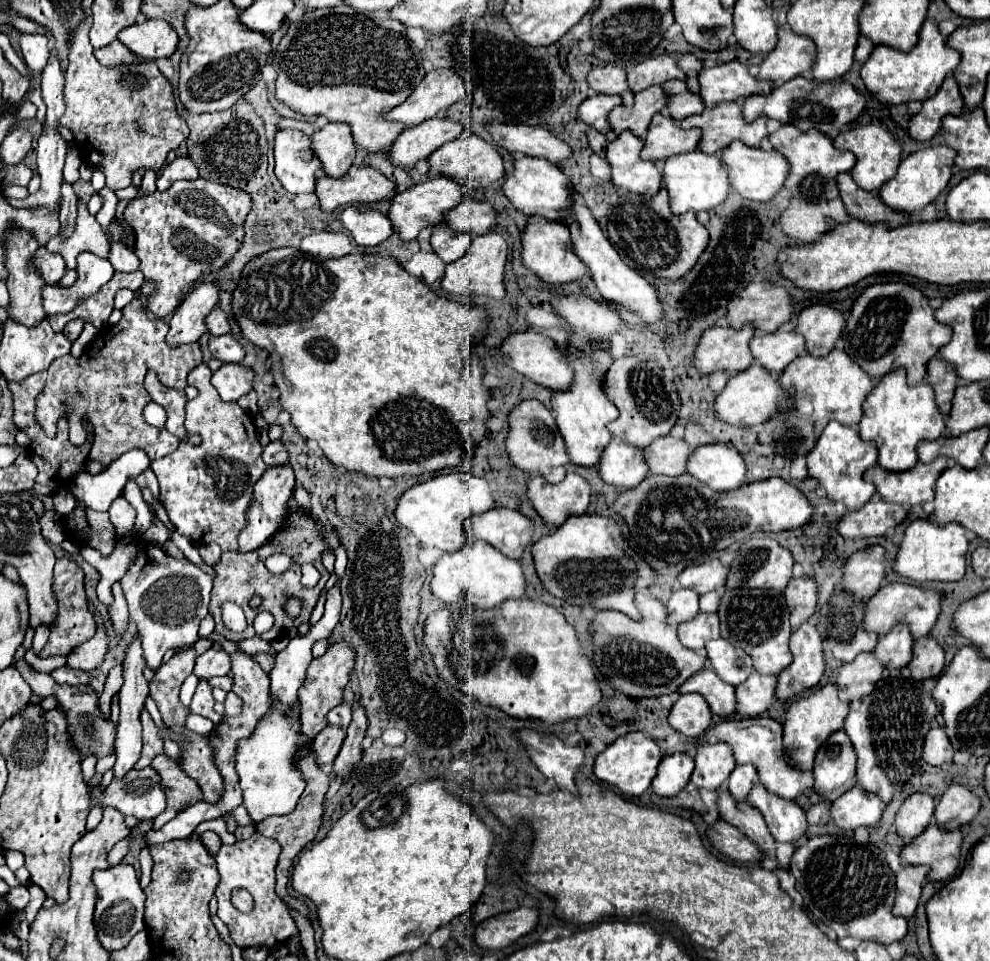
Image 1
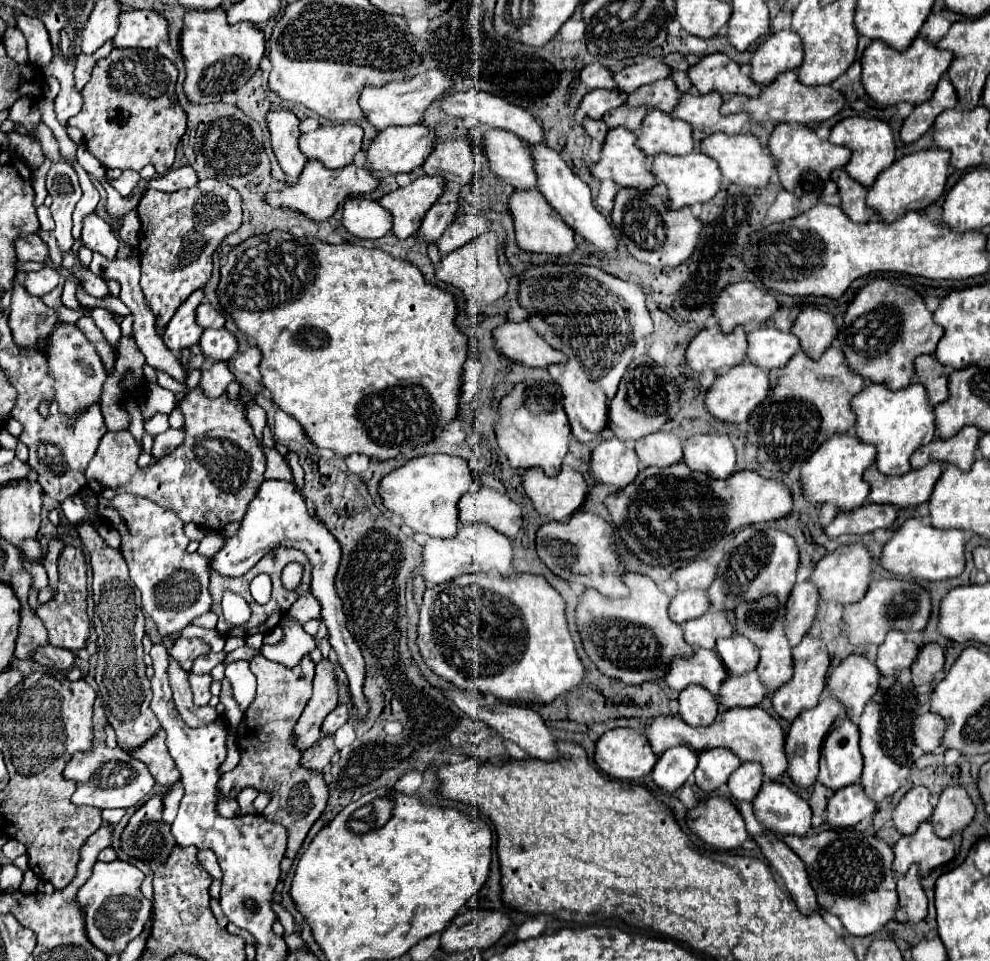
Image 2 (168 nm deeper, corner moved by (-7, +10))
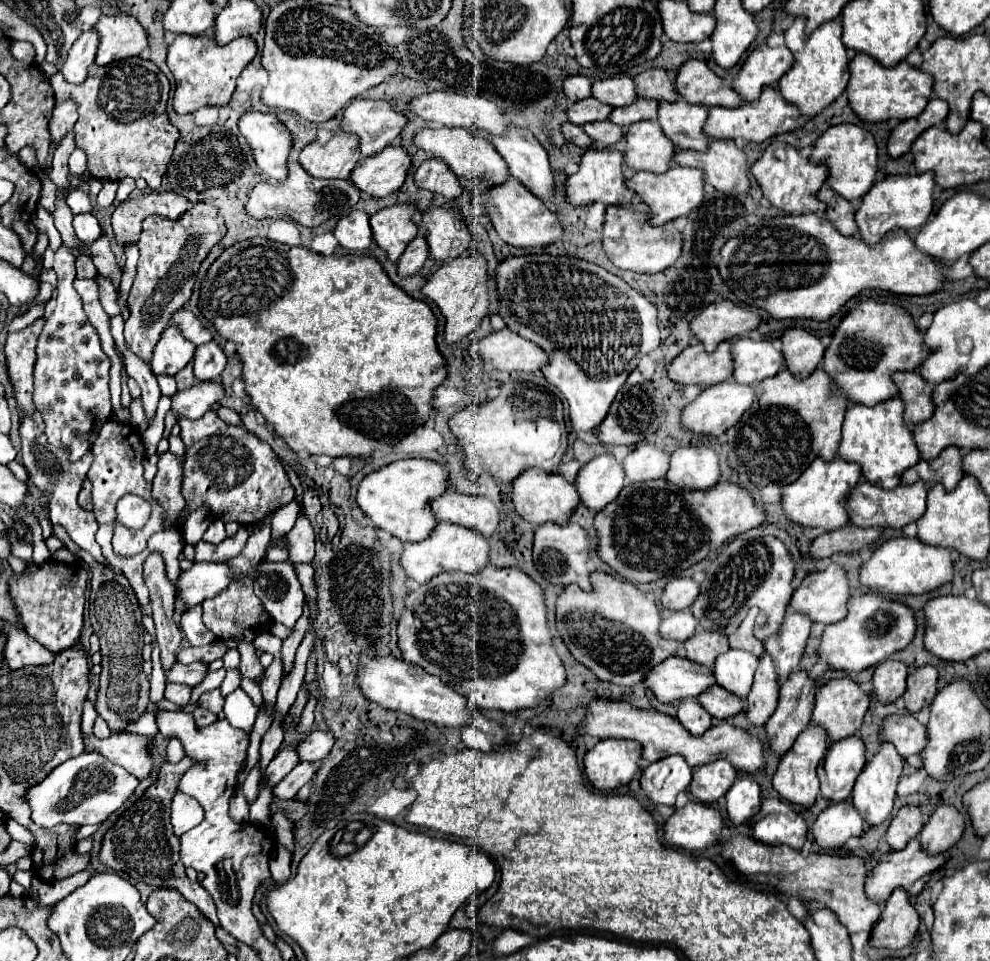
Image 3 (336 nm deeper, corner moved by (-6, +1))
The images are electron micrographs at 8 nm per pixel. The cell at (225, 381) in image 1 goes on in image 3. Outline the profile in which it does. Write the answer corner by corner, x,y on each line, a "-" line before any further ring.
207,380
207,382
197,382
195,386
177,392
173,396
173,410
175,416
185,416
185,418
201,418
213,404
217,404
225,396
225,388
221,382

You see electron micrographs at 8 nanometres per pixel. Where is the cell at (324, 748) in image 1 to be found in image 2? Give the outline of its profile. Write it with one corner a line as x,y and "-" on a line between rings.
320,737
310,749
306,749
306,751
302,753
300,765
302,765
304,769
322,771
336,753
338,753
338,749
336,749
336,745
334,745
334,737

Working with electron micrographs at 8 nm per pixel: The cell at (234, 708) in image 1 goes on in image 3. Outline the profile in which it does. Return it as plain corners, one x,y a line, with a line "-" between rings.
211,690
211,692
207,692
207,694
203,694
199,698
199,704
203,708
207,708
209,712
213,712
213,714
221,714
223,704
225,704
225,698
221,696
221,690

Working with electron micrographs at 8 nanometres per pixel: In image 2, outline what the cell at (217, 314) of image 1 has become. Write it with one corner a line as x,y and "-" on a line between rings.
200,303
196,309
196,323
204,329
222,329
224,327
224,317
220,311
210,307
210,303

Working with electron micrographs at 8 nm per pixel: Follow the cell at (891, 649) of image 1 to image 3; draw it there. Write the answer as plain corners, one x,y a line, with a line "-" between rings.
885,660
877,664
873,672
873,694
877,694
877,698
883,704
897,700
905,692
907,674
909,674
909,668
903,662

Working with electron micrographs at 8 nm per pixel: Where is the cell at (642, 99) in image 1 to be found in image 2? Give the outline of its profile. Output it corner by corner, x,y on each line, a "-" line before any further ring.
620,105
618,109
612,109
610,113
606,113
602,117
602,121
610,127
610,129
616,129
616,127
626,127
630,129
632,133
636,133
640,129
640,123
642,123
642,117
646,115
646,109
630,109
628,105

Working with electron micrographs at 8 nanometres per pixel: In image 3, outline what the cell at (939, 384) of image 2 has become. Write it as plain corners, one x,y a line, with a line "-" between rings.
917,370
913,372
895,372
893,382
899,388
901,400
905,402
905,422
921,424
933,416
933,384
925,382

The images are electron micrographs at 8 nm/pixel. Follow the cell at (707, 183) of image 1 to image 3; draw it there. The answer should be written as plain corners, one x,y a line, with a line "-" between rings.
671,166
665,174
655,172
637,172
631,180
627,180
627,186
635,190
651,208
651,224
663,226
665,222
671,222
679,216
689,214
697,206
701,206
705,196
705,172
697,168
685,168
685,166

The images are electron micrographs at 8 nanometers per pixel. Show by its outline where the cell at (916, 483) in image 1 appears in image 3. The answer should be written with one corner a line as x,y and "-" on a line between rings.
861,480
849,496
849,518
853,524
861,528
883,526
883,524
891,528
903,528
909,522
917,522
925,514
925,504
927,504
927,484
925,482
915,482
911,486
897,486
893,490
885,490
875,484
869,484
867,480

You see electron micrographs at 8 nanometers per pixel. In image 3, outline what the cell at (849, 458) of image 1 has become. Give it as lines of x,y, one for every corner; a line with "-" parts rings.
817,458
793,484
787,484
783,488
783,510
785,514
801,524
801,526
813,526
813,528
823,528
825,532
837,530
845,524
849,524
849,514
847,514
847,502
849,502
849,492
855,488
855,484
861,478
861,466
857,462
847,462
843,458
835,460
821,460

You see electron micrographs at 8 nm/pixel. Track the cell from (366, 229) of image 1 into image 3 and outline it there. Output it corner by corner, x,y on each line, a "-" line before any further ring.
353,210
351,214
339,218
333,234
347,250
367,250
373,244
373,230
365,210

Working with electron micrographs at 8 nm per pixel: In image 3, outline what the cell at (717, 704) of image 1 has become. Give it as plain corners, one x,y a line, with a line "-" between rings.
681,656
667,658
659,666
655,666
645,676
645,680
659,702
697,698
715,684
715,676
709,668
689,662

